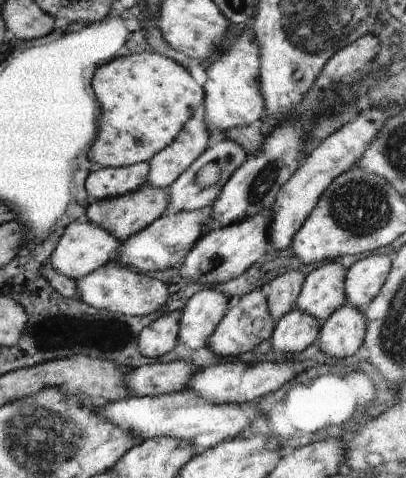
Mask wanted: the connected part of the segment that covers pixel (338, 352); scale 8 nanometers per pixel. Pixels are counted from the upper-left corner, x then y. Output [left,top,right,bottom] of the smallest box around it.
[317,303,366,359]

